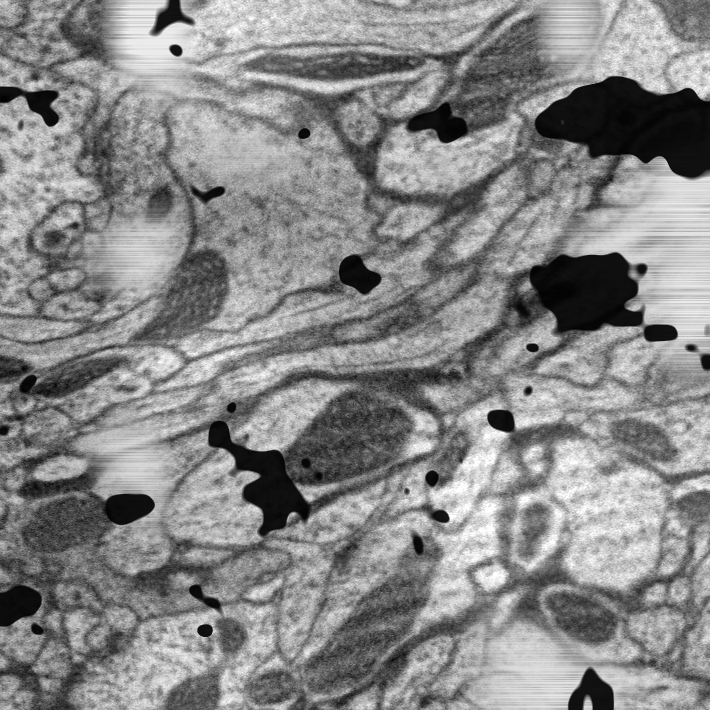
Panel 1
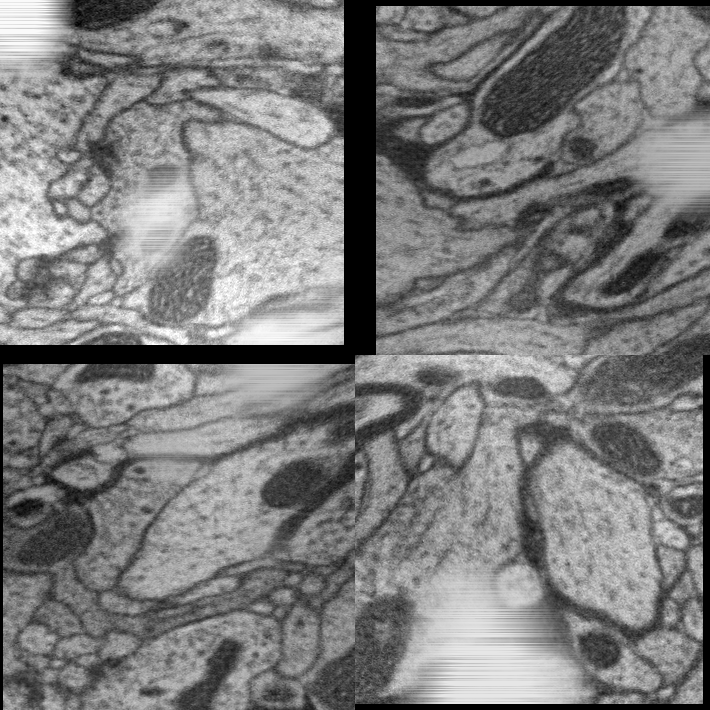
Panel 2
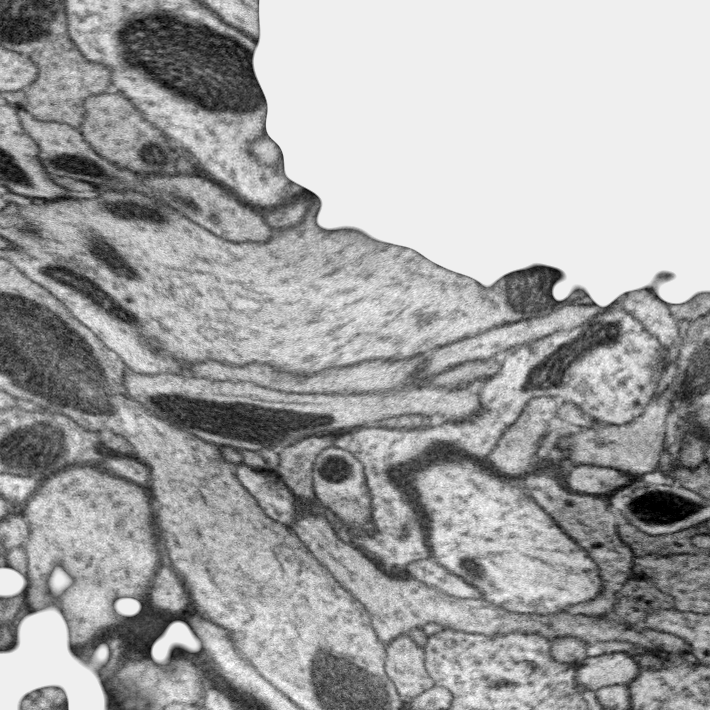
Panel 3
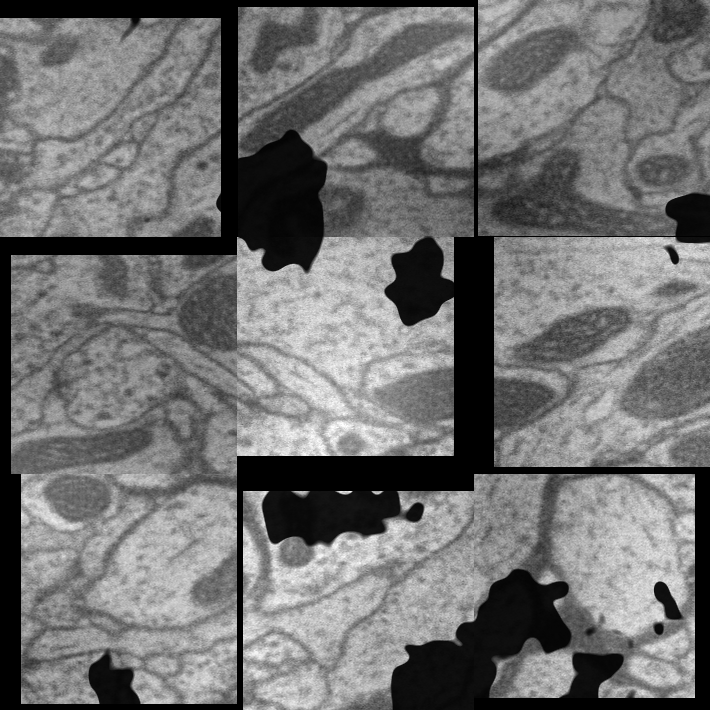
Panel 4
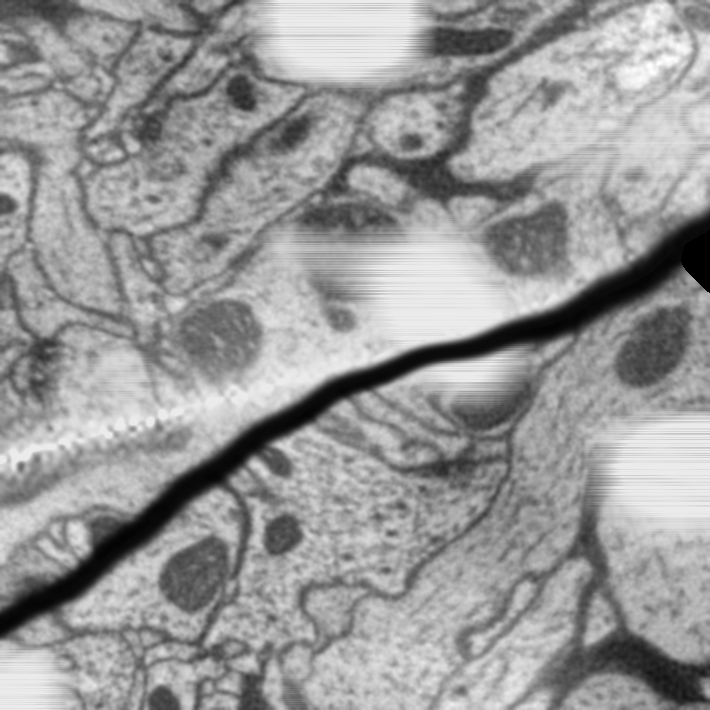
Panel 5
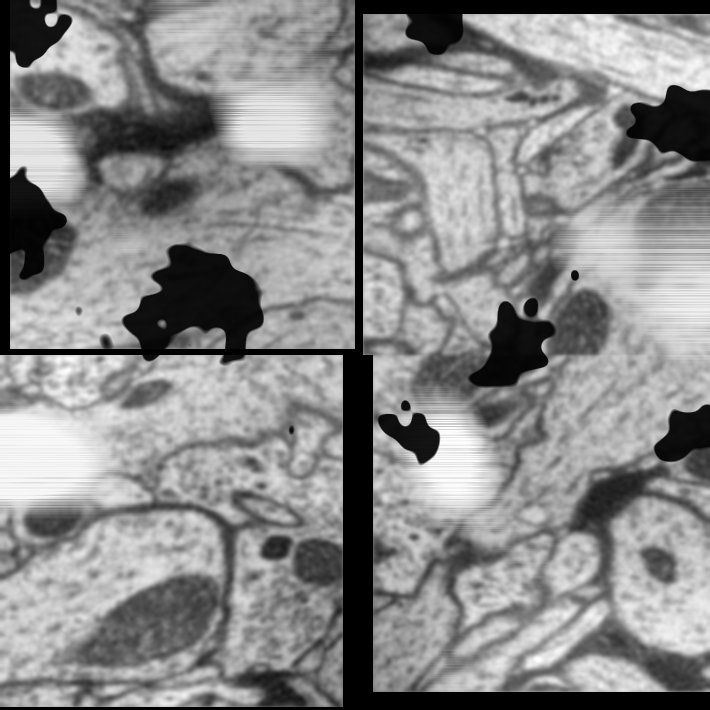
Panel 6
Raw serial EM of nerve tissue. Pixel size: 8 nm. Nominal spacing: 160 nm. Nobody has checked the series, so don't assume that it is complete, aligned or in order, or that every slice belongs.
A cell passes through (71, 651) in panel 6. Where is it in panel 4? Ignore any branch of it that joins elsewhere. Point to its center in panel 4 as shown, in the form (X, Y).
(198, 554)

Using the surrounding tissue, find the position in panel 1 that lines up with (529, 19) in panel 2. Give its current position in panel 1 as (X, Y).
(499, 4)

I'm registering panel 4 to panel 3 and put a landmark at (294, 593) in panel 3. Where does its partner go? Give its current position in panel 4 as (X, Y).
(427, 608)

